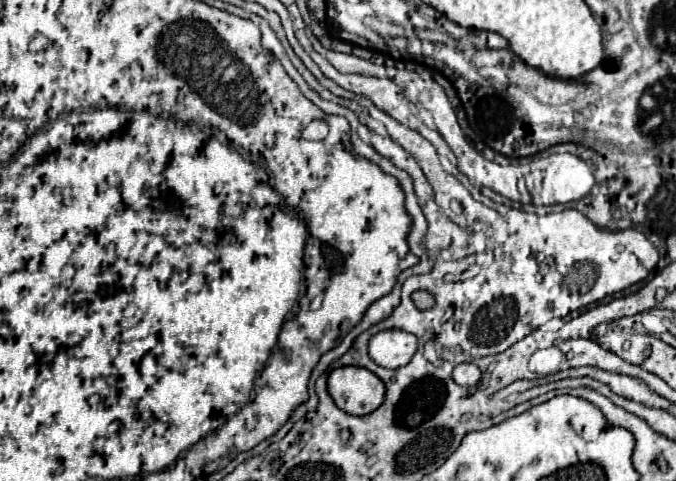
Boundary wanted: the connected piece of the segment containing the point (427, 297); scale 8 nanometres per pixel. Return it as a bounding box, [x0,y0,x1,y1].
[413,290,435,310]

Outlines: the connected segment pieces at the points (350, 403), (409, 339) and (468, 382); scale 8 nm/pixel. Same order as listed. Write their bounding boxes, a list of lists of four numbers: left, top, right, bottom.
[[327,366,385,416],[369,330,417,368],[453,362,481,386]]

